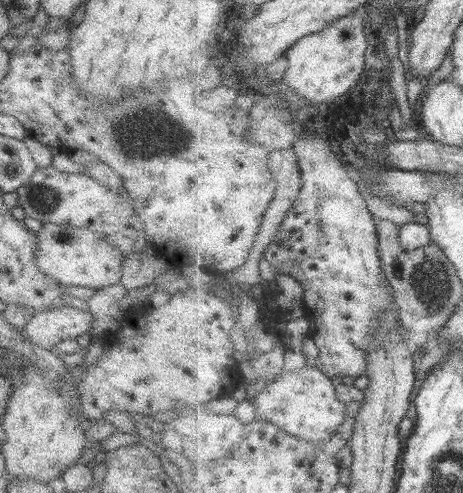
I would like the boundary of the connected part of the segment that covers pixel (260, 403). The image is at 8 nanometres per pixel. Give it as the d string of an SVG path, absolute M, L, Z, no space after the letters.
M305 366L301 370L282 373L275 379L271 378L267 388L261 389L257 398L253 399L257 416L277 424L289 434L322 443L333 438L345 422L346 406L337 398L337 384L317 366Z

